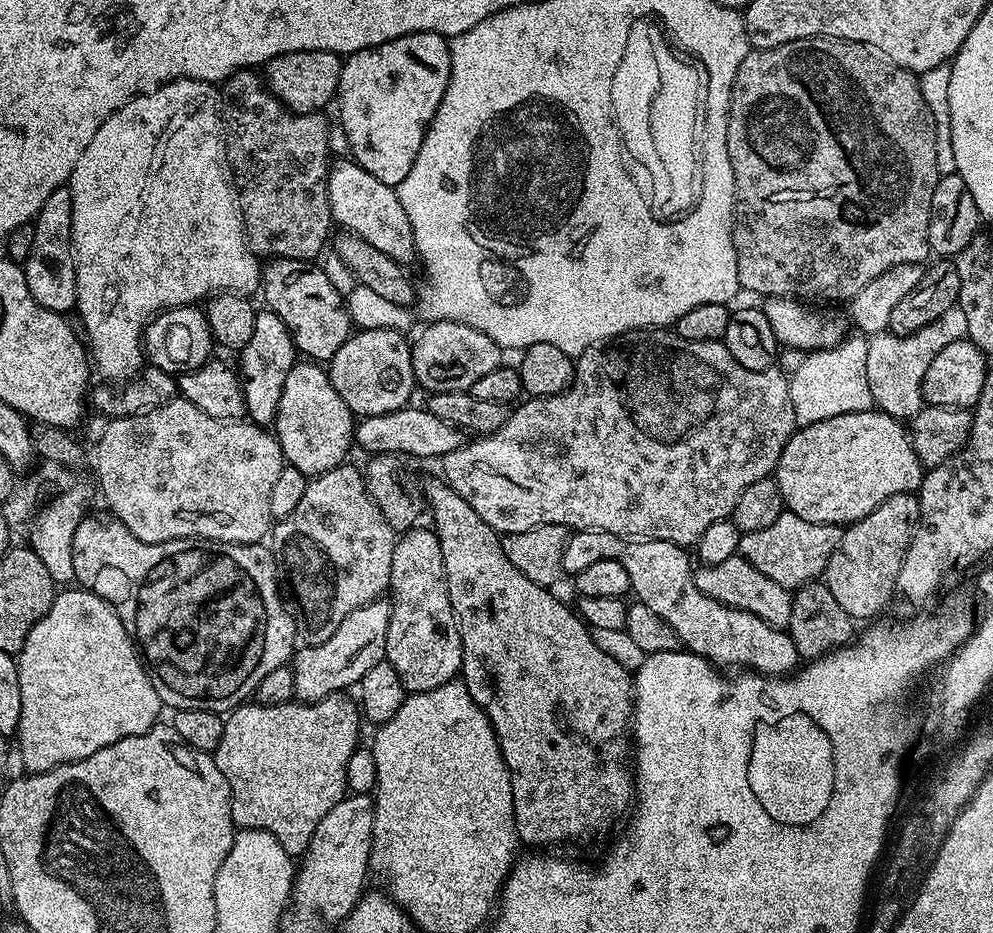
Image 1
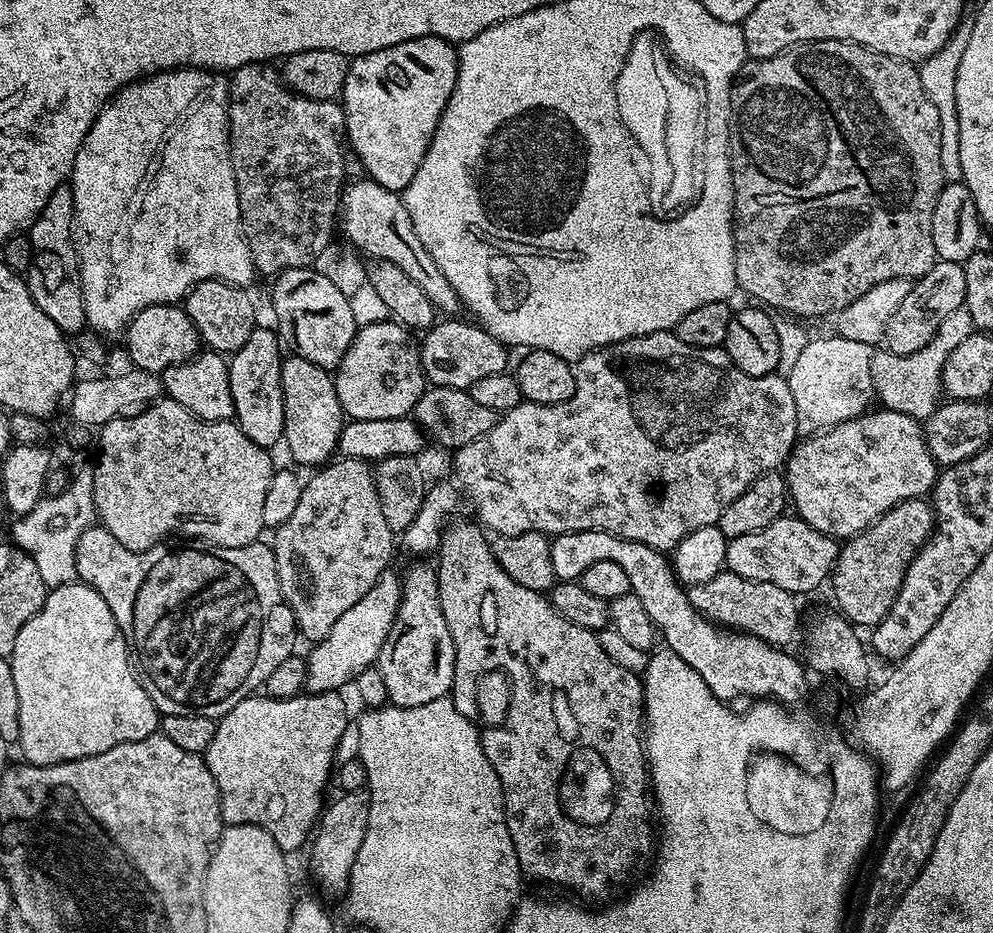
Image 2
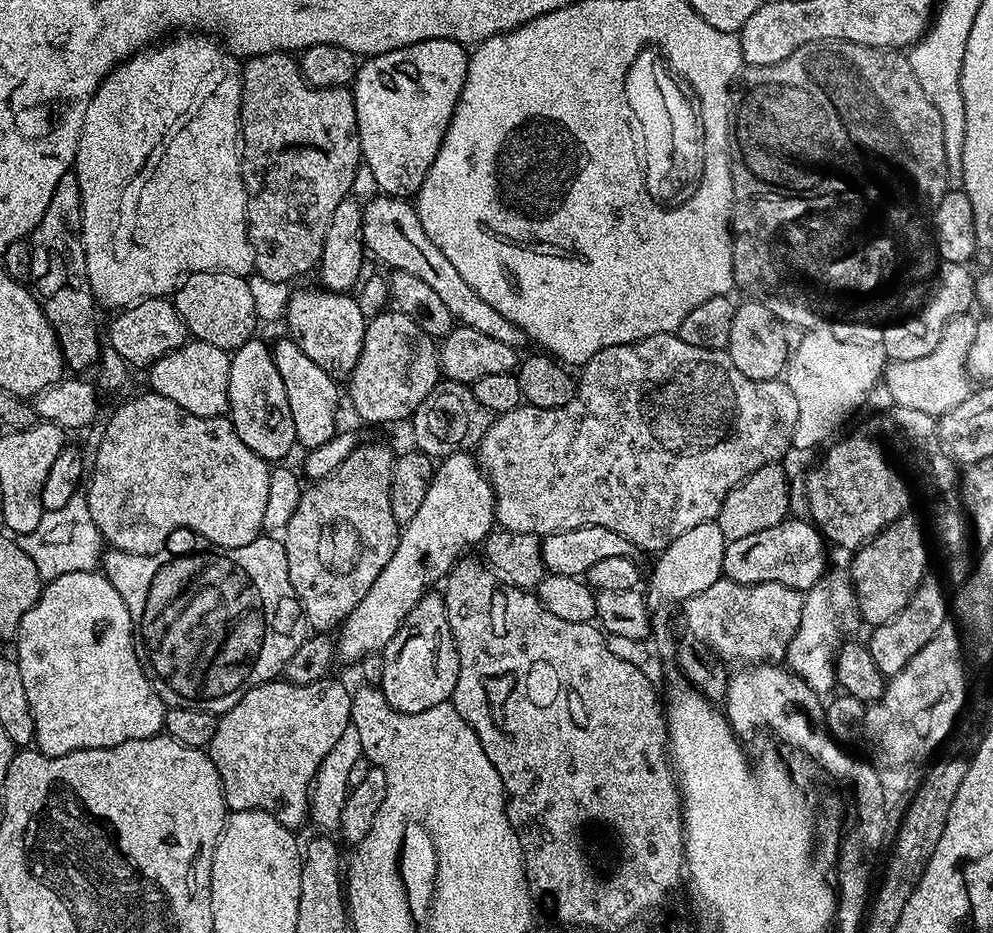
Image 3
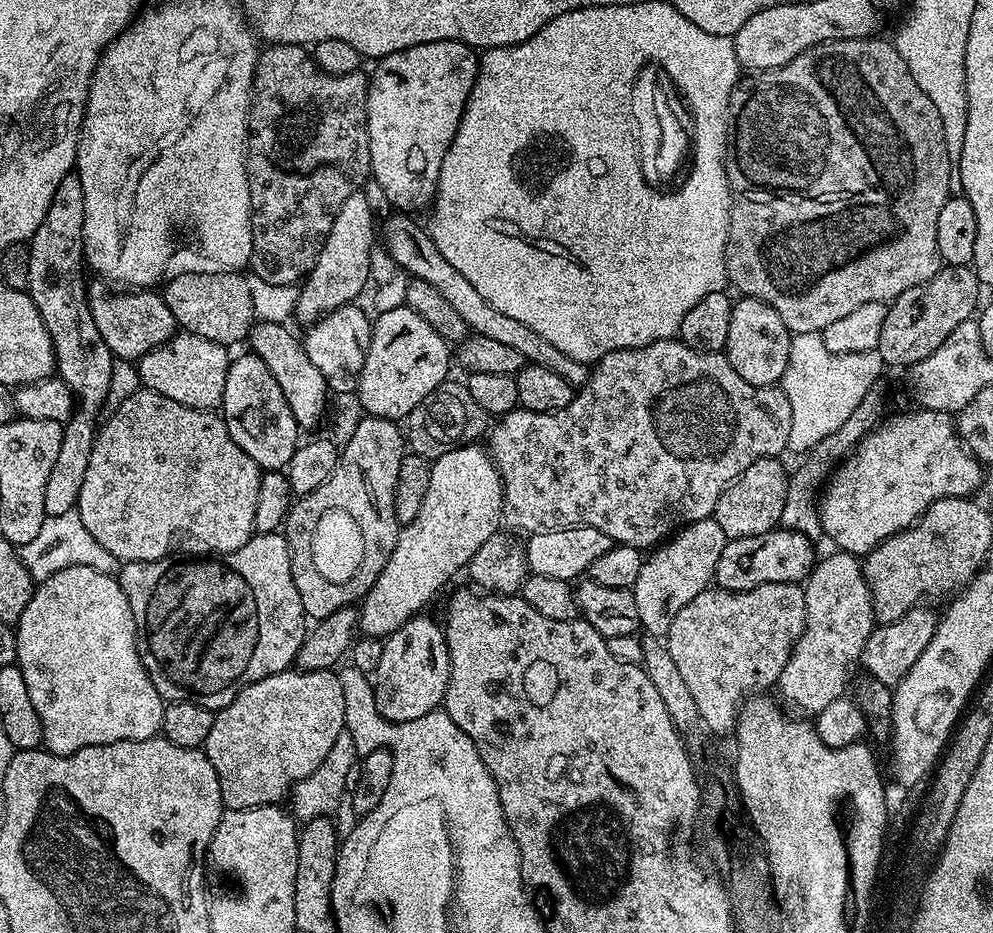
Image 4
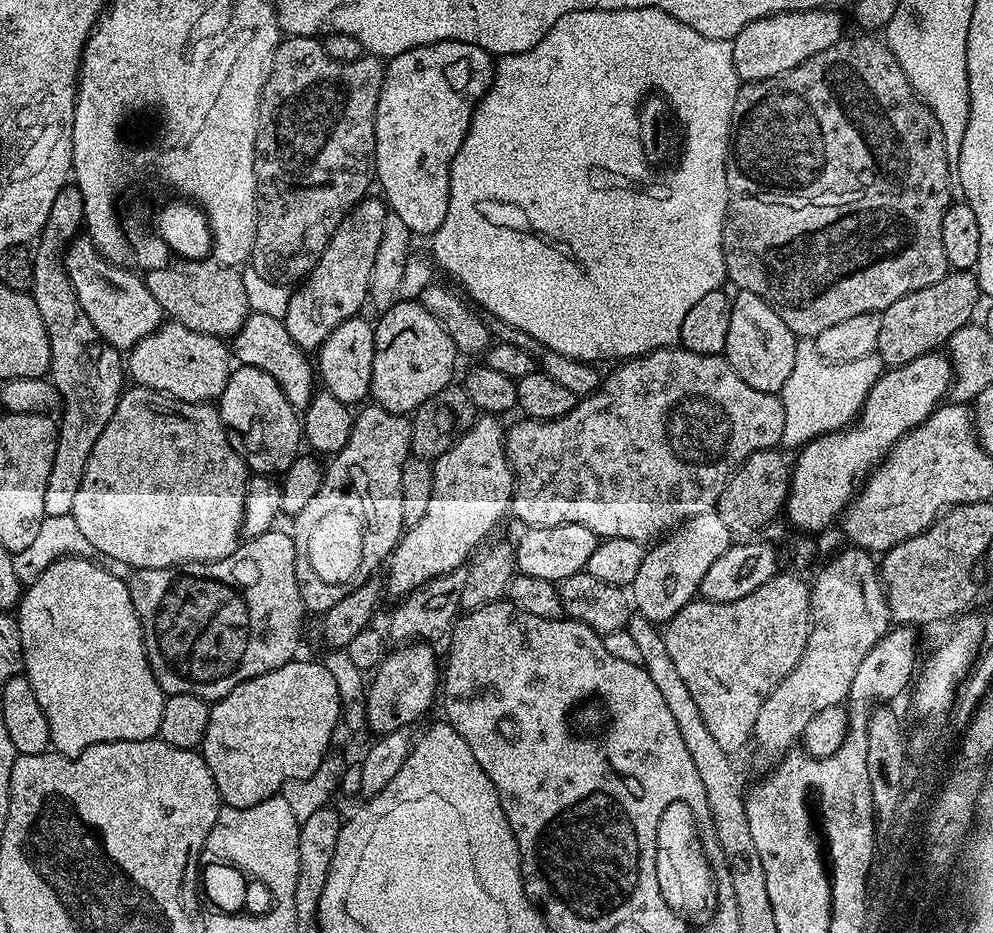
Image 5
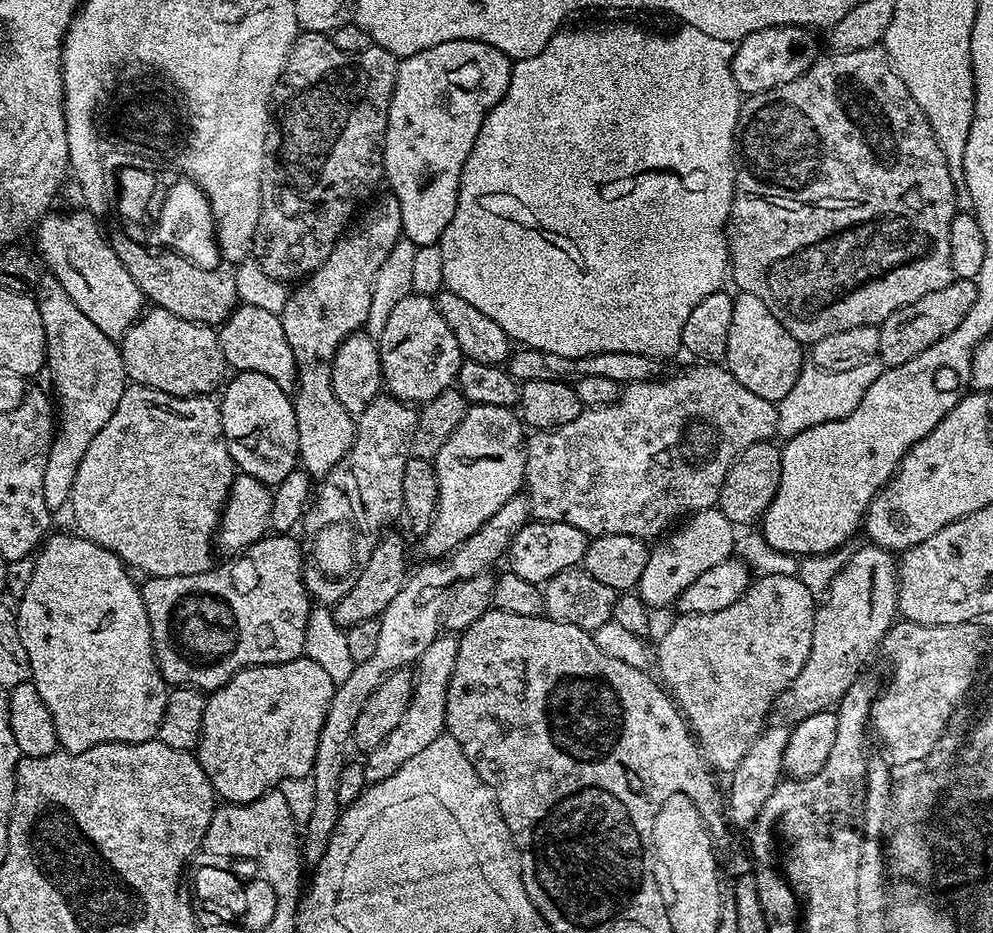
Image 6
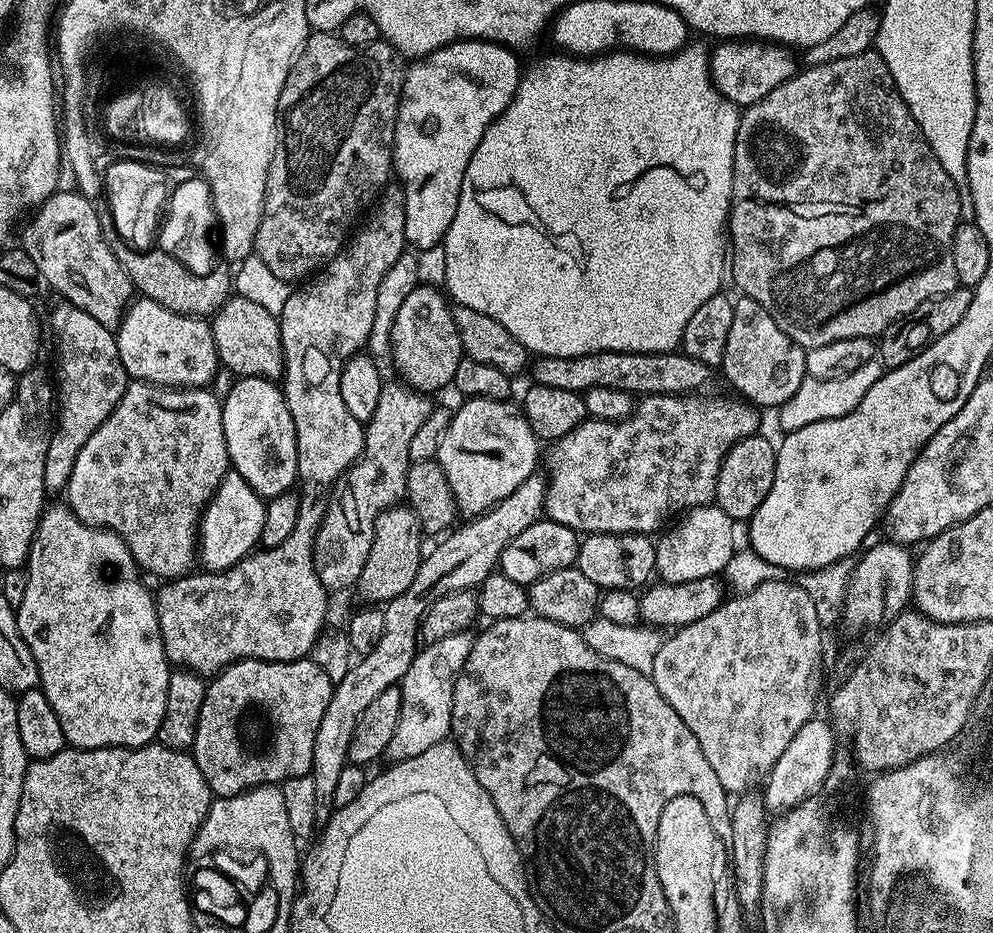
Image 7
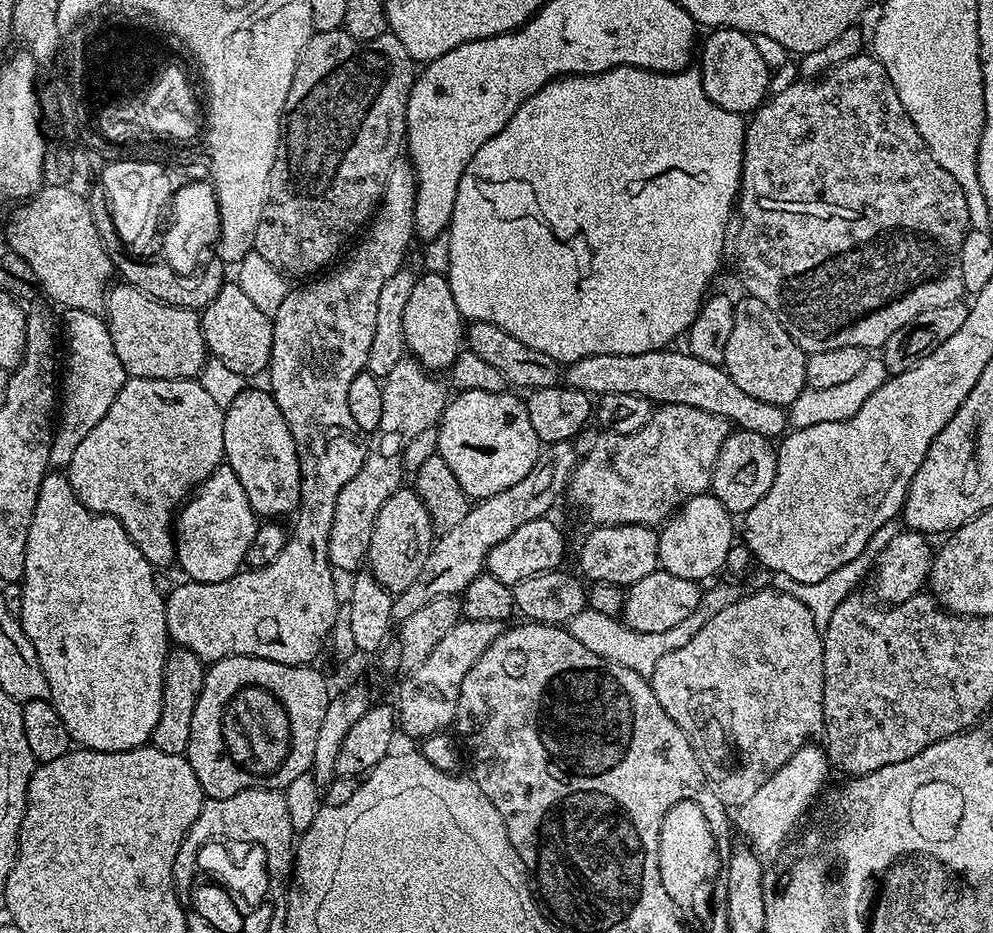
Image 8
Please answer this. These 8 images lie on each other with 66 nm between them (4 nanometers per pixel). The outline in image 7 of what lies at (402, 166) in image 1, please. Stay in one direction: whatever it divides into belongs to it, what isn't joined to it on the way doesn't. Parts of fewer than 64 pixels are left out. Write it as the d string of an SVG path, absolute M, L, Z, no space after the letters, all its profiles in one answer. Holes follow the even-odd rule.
M456 40L407 65L400 104L392 125L392 167L405 196L407 247L417 253L443 245L446 230L458 214L462 178L486 130L510 106L520 85L522 67L515 51L491 40Z

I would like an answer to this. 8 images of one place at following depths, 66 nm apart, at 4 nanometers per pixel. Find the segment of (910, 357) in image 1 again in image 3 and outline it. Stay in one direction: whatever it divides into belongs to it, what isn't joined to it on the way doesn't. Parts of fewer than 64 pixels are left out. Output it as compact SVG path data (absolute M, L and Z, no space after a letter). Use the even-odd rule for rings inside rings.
M972 314L954 318L946 326L942 338L938 338L938 346L934 346L934 350L930 350L930 354L924 355L923 358L913 358L910 362L893 360L885 363L882 388L888 391L889 398L893 400L891 403L895 407L906 410L922 410L922 414L930 414L939 418L945 416L950 410L954 410L954 406L962 406L962 402L966 402L966 398L974 391L974 384L966 375L964 363L966 362L966 354L970 350L970 342L974 342L976 321L977 317Z

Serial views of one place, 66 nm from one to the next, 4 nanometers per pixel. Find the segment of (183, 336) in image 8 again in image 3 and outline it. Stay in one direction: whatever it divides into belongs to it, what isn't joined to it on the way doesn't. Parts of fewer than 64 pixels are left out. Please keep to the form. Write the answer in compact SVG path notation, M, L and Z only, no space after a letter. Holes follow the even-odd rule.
M192 338L178 350L158 358L147 369L146 375L151 391L178 402L182 410L198 414L202 418L223 416L228 410L228 387L230 386L231 355L210 342Z

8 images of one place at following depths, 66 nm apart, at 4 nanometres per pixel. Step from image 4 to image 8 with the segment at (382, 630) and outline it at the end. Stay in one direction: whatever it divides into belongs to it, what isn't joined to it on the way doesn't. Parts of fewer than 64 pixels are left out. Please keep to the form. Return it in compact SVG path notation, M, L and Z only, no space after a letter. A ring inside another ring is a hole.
M486 390L456 392L445 403L438 425L436 451L454 470L454 478L473 501L485 500L514 482L522 482L538 462L542 445L530 422L528 405L511 391L490 394Z

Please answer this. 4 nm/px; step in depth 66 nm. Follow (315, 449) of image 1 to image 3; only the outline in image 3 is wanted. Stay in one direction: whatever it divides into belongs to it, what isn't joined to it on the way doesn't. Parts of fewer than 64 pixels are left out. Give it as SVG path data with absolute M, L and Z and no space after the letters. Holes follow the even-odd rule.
M283 338L271 345L272 357L278 366L278 374L282 374L282 386L286 386L286 398L290 402L290 418L294 418L294 434L297 445L301 449L317 448L336 435L336 411L342 404L342 392L337 381L333 380L322 366L318 366L296 345L291 338Z

